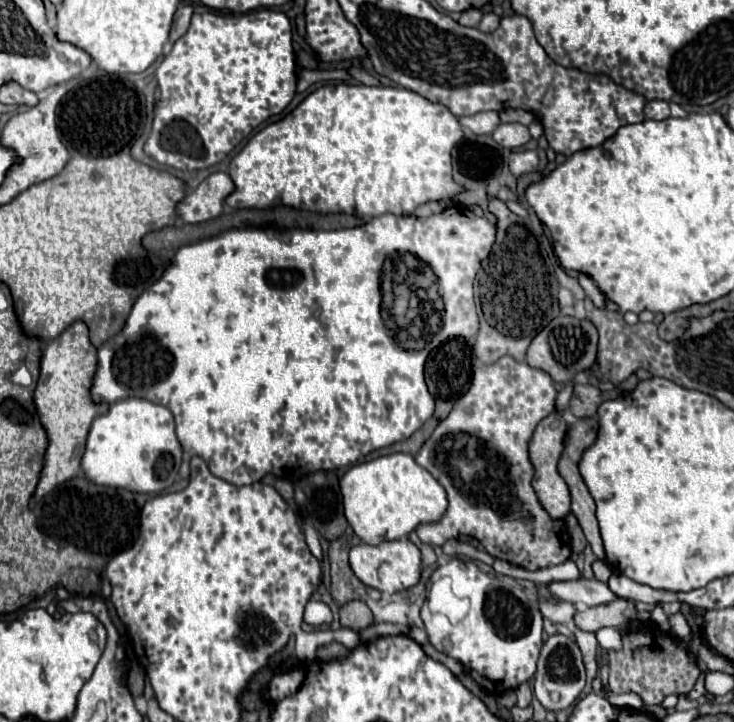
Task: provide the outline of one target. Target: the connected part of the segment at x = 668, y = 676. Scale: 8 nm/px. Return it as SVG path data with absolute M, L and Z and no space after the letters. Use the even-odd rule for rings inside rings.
M647 623L643 629L627 629L621 633L623 645L617 651L609 651L609 687L613 693L633 691L641 695L645 705L659 705L667 695L687 695L697 677L701 675L701 667L689 651L679 645L669 633L663 633L655 625ZM643 649L643 661L641 661Z

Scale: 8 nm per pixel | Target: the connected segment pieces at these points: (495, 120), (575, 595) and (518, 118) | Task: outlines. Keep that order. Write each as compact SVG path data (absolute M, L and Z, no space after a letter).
M485 111L485 113L477 113L473 117L467 117L465 123L463 123L463 119L459 119L459 121L465 129L473 131L475 135L491 135L493 129L499 125L499 117L493 111Z
M575 579L575 581L565 581L565 583L551 583L549 591L563 601L577 603L583 601L587 605L603 605L609 601L615 601L617 595L609 591L609 585L599 581L599 579Z
M507 109L507 111L501 111L499 117L503 123L521 123L521 125L529 125L535 119L533 113L523 109Z

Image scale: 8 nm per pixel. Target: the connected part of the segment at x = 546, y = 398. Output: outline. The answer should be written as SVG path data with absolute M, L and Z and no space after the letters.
M509 355L501 357L499 361L495 361L495 363L491 363L491 365L479 363L479 365L473 369L473 381L471 381L469 391L455 403L455 407L453 407L453 411L449 413L449 417L445 417L445 419L437 425L437 429L433 431L433 435L425 441L425 445L421 447L421 451L419 451L417 457L415 457L415 461L417 461L421 467L425 467L425 469L445 487L447 497L449 497L449 507L447 507L447 511L445 511L445 515L443 515L441 521L437 521L437 523L433 523L433 525L419 525L419 527L417 527L417 535L419 535L419 539L421 539L423 543L441 547L441 545L443 545L445 541L449 541L449 539L461 539L461 541L471 543L471 545L477 547L479 551L485 551L485 553L489 553L489 555L495 557L495 559L509 561L509 563L513 563L513 565L517 565L517 567L523 567L525 571L547 569L547 567L565 563L565 561L571 557L571 541L569 541L569 531L567 531L565 521L563 521L563 519L553 519L553 517L545 511L545 507L541 507L541 501L537 499L537 493L533 491L531 481L533 481L535 469L533 469L533 465L531 465L529 449L527 449L529 439L531 439L531 435L533 435L537 423L539 423L543 417L547 417L547 415L555 409L555 401L557 401L557 389L555 389L555 385L553 385L553 379L549 379L549 375L547 375L545 371L533 369L533 367L529 367L527 363L519 363L519 361L515 361L513 357L509 357Z

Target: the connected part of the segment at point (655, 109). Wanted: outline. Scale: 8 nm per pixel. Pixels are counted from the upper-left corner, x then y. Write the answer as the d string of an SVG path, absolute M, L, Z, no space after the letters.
M649 101L645 105L645 115L647 115L647 119L663 121L669 117L669 103L667 101Z

